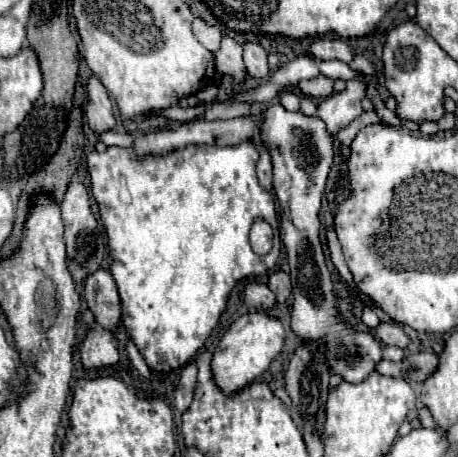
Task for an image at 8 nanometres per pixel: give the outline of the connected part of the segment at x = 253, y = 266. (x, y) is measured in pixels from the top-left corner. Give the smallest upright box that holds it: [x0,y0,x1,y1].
[87,142,281,374]

